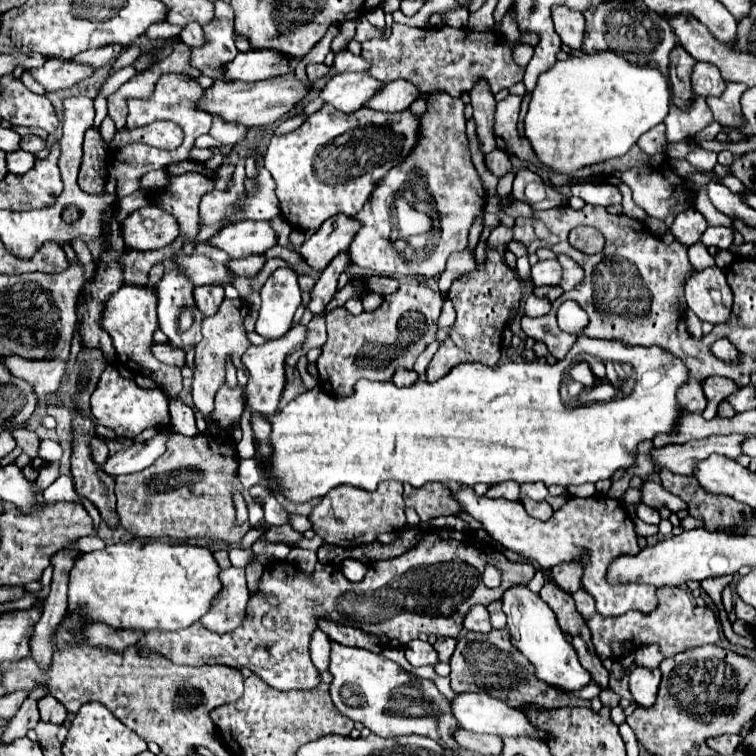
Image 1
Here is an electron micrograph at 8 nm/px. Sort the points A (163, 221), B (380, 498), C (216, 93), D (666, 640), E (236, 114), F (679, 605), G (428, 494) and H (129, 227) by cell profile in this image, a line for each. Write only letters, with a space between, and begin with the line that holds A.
A H
B
C E
D F
G

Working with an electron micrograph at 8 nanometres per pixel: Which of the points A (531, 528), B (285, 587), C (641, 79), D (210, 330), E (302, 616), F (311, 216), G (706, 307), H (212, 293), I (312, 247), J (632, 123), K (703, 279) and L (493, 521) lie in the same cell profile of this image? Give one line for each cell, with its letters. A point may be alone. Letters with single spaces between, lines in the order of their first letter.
A L
B E
C J
D
F
G K
H
I

